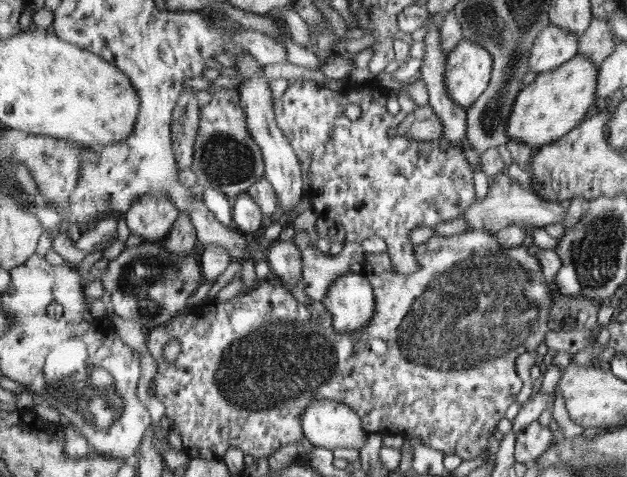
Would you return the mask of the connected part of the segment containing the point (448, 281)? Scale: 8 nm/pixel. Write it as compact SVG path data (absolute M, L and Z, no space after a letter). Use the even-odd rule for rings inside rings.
M466 231L463 234L454 236L435 235L427 242L414 245L414 259L419 268L409 274L401 276L397 274L396 268L392 265L392 259L385 253L365 253L362 260L361 275L372 284L375 292L376 312L370 323L357 332L334 332L334 327L325 328L317 323L317 320L309 313L307 307L297 302L289 288L280 283L263 284L253 292L245 295L239 294L235 298L224 302L205 303L202 306L195 306L188 312L183 312L173 317L167 324L156 326L147 333L147 350L158 364L158 371L150 381L150 388L156 392L156 398L165 405L165 416L171 423L171 430L177 431L182 436L182 448L190 459L207 459L223 461L227 452L232 446L240 448L244 454L249 454L255 459L269 457L275 450L289 444L299 442L304 435L303 414L313 401L332 401L346 404L352 408L361 419L363 430L369 433L390 433L402 435L411 439L414 444L416 440L423 442L419 445L427 445L442 452L444 456L455 454L463 461L473 461L482 450L487 450L487 440L491 432L497 428L501 418L521 390L523 382L517 371L515 371L515 360L524 352L535 351L544 341L548 333L549 313L551 302L555 300L556 294L545 276L534 250L526 247L507 248L504 247L494 234L487 232ZM176 338L181 345L179 355L173 363L167 363L163 357L165 344Z

